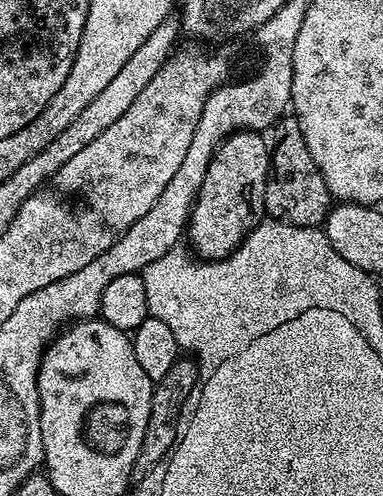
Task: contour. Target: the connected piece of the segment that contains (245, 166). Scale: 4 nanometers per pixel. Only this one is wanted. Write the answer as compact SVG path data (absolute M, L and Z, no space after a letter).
M260 132L235 133L226 137L214 153L207 169L207 179L203 179L203 187L193 205L187 226L187 241L193 244L192 252L198 258L206 261L224 261L241 246L241 242L253 230L258 220L266 216L265 185L269 182L271 172L271 149L267 141L265 145L263 138L265 137Z

